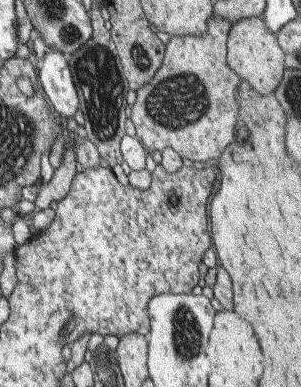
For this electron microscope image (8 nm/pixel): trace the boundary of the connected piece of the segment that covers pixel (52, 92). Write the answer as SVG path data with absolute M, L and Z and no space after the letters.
M47 49L44 58L42 58L42 65L37 69L42 92L64 126L67 120L74 119L76 112L80 109L75 82L67 60L68 57L59 50Z

